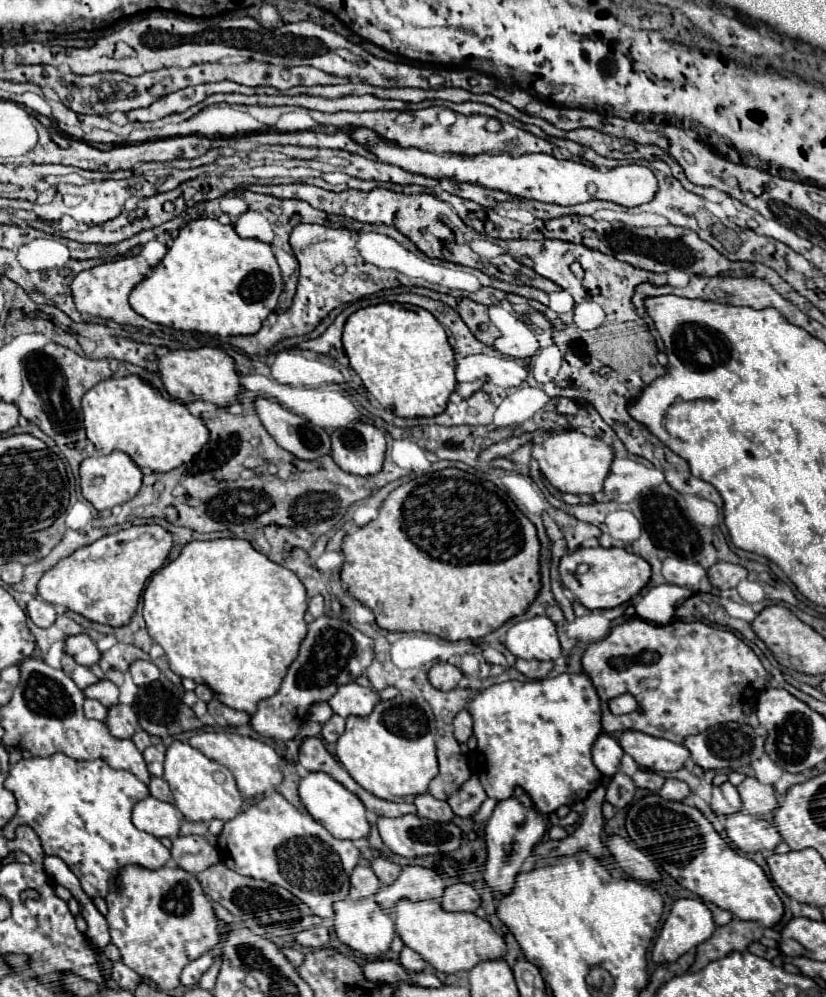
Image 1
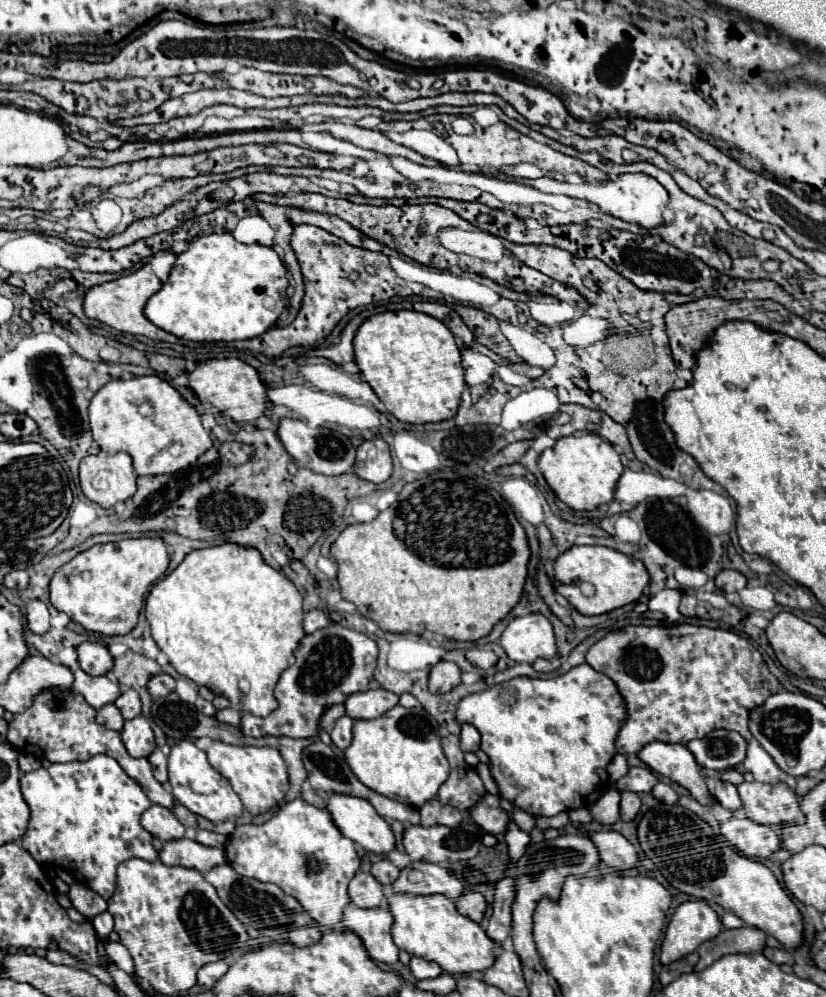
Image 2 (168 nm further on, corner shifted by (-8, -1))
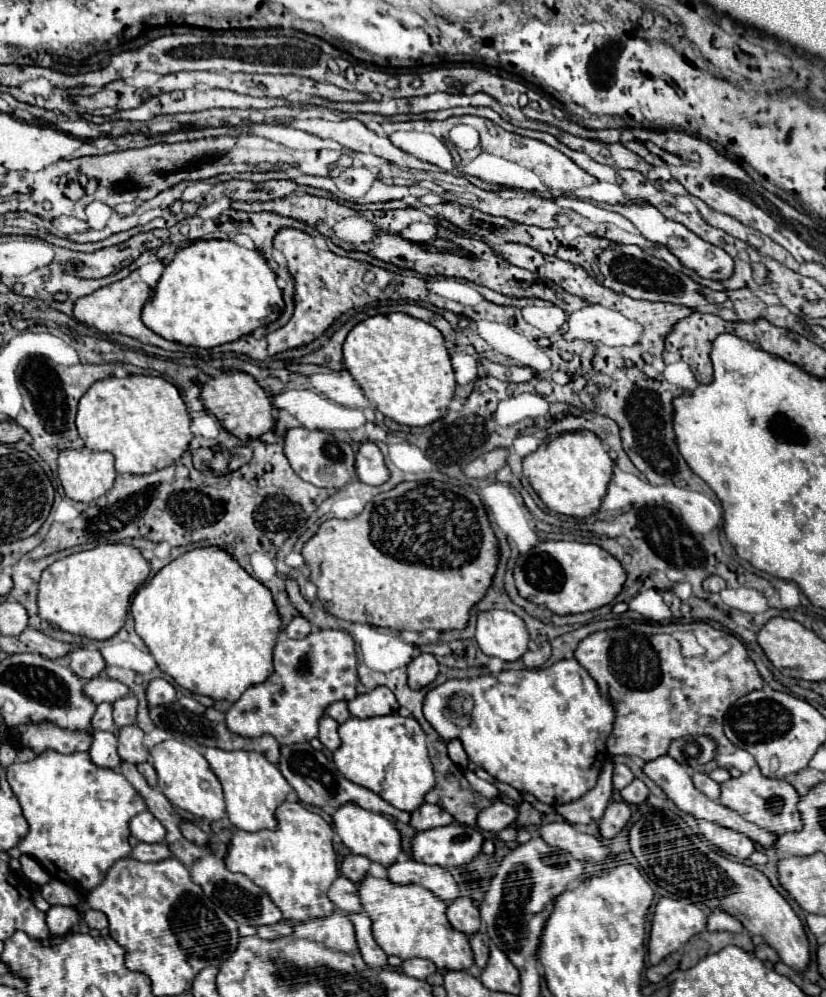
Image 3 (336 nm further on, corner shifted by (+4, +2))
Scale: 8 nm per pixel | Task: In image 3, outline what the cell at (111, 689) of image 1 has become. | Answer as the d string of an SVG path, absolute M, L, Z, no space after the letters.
M133 694L113 702L113 720L119 728L127 724L135 724L135 714L137 714L137 698Z

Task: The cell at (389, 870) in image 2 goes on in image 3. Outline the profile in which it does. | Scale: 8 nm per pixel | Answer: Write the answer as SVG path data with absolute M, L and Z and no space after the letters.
M347 856L341 864L341 872L353 880L353 882L363 882L369 874L369 866L371 866L371 860L365 858L365 856Z

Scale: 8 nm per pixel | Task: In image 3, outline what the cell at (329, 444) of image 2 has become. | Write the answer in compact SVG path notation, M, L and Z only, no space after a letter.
M289 428L283 438L283 452L295 470L297 476L303 480L321 486L321 488L341 488L355 476L355 452L347 442L337 440L329 432L323 430L307 430L307 428Z

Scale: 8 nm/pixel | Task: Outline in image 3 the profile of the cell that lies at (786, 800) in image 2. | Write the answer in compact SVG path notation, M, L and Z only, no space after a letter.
M751 768L747 774L741 774L739 778L729 778L721 784L721 804L739 812L745 820L757 824L763 830L769 830L773 834L785 834L785 832L797 832L801 830L801 816L797 812L799 794L797 790L777 778L767 778L761 774L759 768Z

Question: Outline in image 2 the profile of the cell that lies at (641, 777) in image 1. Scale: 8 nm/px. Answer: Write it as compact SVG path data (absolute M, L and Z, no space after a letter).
M629 767L629 773L623 775L623 777L615 783L615 787L617 787L619 791L633 791L633 793L645 791L645 793L649 793L651 787L655 787L655 783L657 783L657 779L655 779L655 775L653 775L649 769Z

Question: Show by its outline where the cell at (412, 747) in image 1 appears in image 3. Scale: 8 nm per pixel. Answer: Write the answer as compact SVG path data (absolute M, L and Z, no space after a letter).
M373 716L373 718L349 718L339 726L341 746L333 752L339 772L393 804L399 810L413 812L423 804L425 794L435 786L433 766L427 752L425 732L413 716Z

